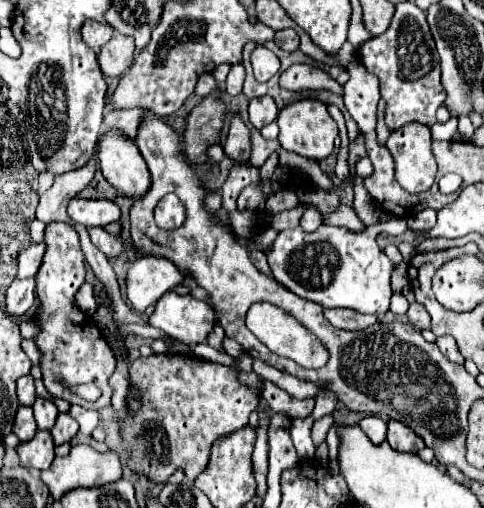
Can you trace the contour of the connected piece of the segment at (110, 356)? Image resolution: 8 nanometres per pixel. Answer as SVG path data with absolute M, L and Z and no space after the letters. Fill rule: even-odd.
M53 222L53 224L47 224L45 228L45 244L47 244L47 252L37 272L37 296L41 300L41 306L37 308L33 316L35 324L39 326L39 334L35 334L33 340L41 352L41 372L43 372L45 388L53 396L63 398L69 404L101 410L111 402L113 390L109 386L109 378L115 372L117 362L115 362L115 354L111 346L105 342L93 318L87 316L75 304L75 292L85 282L85 258L79 246L79 234L69 224ZM57 376L67 382L67 388L55 382ZM79 384L95 384L103 392L101 398L95 402L83 400L71 390L73 386L79 386Z

